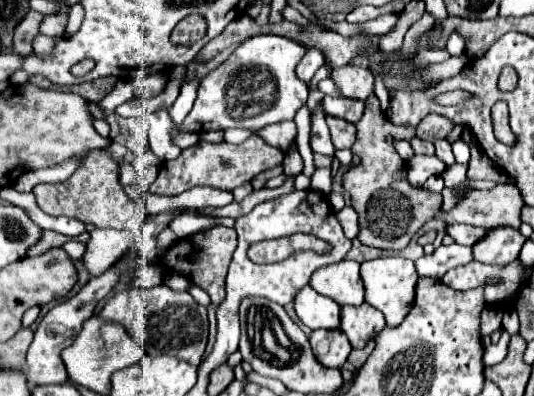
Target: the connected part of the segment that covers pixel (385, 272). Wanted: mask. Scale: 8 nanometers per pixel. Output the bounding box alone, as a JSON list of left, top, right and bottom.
[361,256,417,328]

